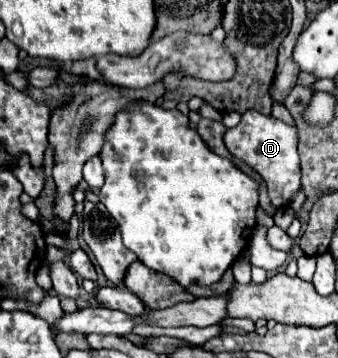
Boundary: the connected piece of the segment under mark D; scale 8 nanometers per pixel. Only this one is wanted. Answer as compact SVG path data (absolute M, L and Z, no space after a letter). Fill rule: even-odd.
M249 110L241 116L241 122L235 128L229 128L225 132L223 140L233 156L243 160L257 174L261 174L261 178L267 184L271 206L275 210L291 204L291 198L297 194L301 186L301 166L297 154L297 142L299 142L297 124L285 124L273 116L265 116L257 110Z

